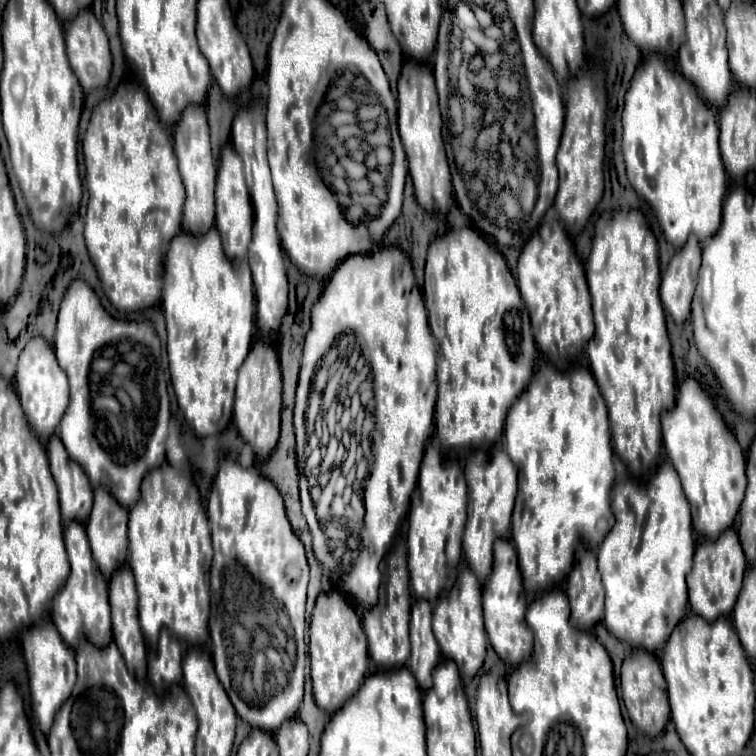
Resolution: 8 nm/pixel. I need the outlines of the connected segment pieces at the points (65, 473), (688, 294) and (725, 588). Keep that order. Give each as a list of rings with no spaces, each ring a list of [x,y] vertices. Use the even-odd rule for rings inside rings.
[[[53,436],[49,440],[47,454],[51,474],[59,490],[59,506],[63,522],[67,524],[75,520],[85,524],[93,504],[93,490],[89,480],[85,480],[85,472],[81,472],[81,466],[69,458],[59,436]]]
[[[689,240],[677,256],[671,258],[661,280],[661,302],[675,324],[683,324],[691,312],[691,298],[697,286],[697,270],[701,266],[701,246]]]
[[[729,530],[723,532],[715,544],[707,544],[701,540],[695,548],[693,568],[689,572],[689,608],[697,616],[701,616],[707,622],[717,620],[719,616],[729,618],[733,612],[733,606],[737,602],[737,596],[741,592],[745,578],[745,554],[741,552],[741,544],[737,540],[737,532]],[[693,586],[699,586],[699,592],[693,592]]]

